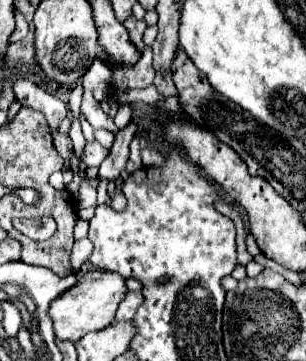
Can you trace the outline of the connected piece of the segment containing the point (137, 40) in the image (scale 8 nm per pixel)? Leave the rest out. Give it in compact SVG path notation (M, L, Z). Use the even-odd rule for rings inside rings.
M131 16L131 18L127 18L125 22L123 22L123 26L127 28L127 32L129 32L129 40L133 42L133 46L139 50L139 54L143 54L143 50L145 50L145 44L143 44L143 30L147 28L147 24L145 24L145 20L137 20L135 16Z

